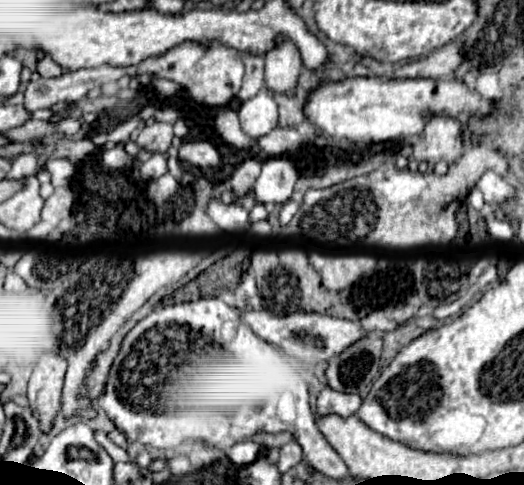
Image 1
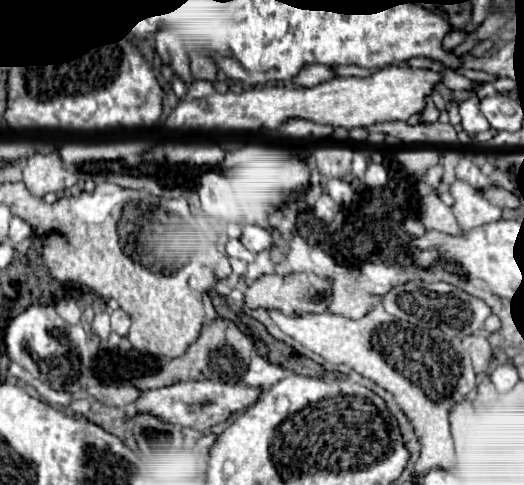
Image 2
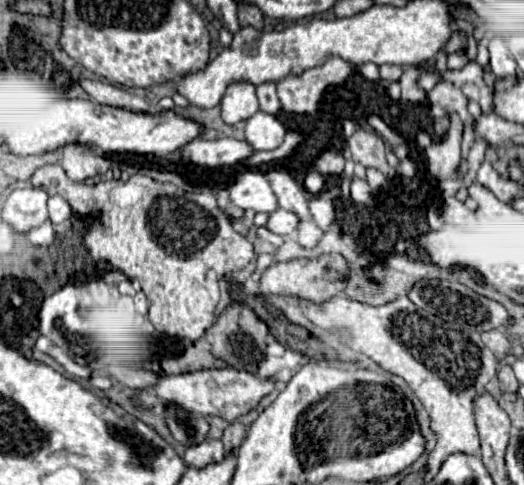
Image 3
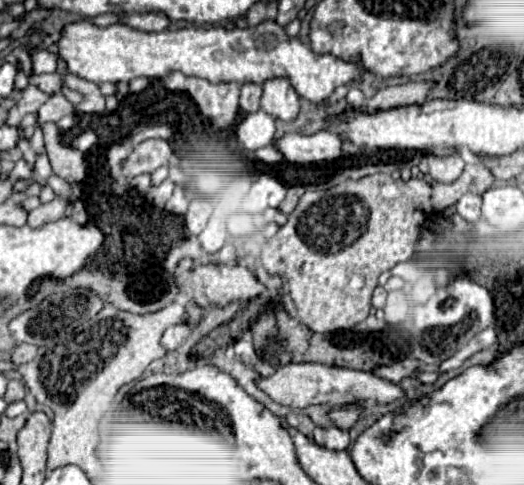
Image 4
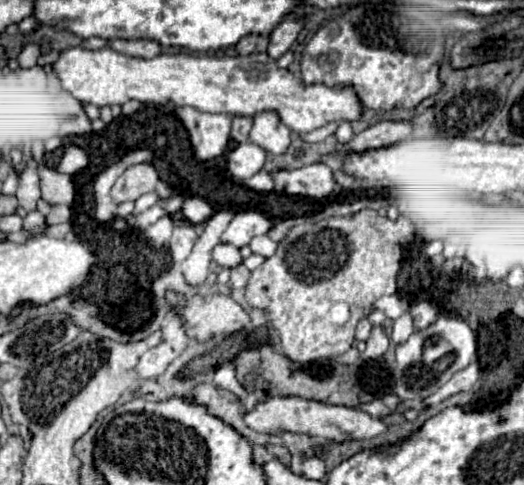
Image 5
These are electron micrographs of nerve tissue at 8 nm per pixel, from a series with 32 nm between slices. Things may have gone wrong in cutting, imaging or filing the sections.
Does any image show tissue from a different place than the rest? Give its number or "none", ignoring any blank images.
none

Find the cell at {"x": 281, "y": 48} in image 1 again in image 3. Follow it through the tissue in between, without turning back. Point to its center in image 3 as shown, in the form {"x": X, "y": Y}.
{"x": 239, "y": 103}

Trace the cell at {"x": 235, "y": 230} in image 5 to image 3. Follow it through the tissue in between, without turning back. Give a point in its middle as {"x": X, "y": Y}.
{"x": 248, "y": 191}

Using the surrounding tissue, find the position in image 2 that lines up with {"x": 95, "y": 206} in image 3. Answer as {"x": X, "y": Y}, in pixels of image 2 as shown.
{"x": 60, "y": 224}

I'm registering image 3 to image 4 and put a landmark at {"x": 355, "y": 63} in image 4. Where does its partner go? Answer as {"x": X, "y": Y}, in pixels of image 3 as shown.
{"x": 167, "y": 76}

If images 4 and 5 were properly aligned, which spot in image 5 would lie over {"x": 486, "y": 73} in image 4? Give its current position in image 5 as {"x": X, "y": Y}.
{"x": 477, "y": 111}

